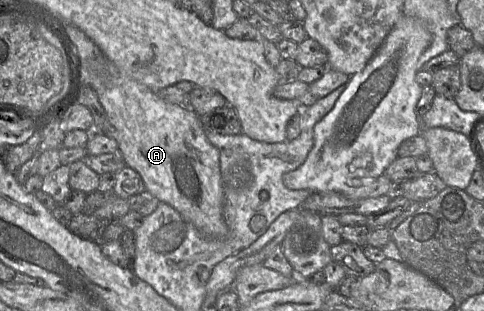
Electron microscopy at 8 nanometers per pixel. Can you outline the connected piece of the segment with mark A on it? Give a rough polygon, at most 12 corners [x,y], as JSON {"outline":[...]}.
{"outline":[[102,53],[88,85],[126,166],[225,237],[219,150],[189,107]]}

